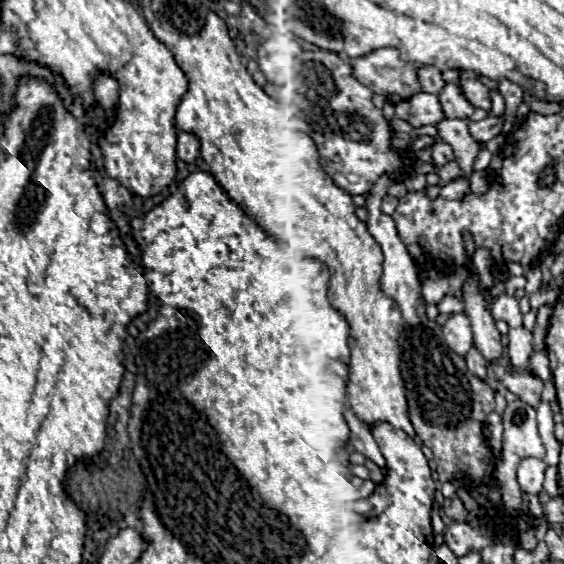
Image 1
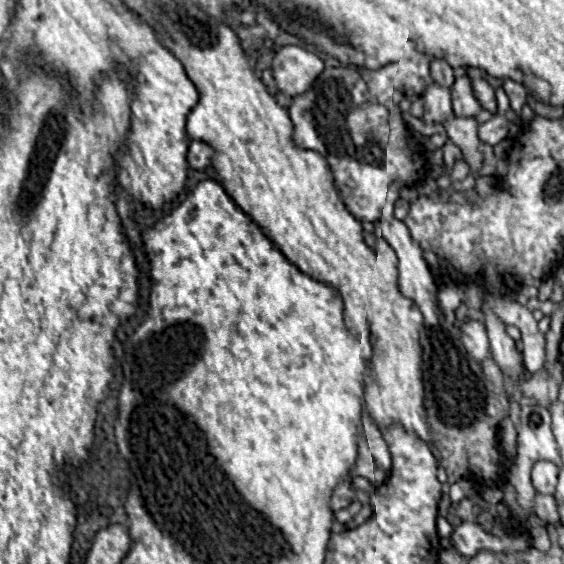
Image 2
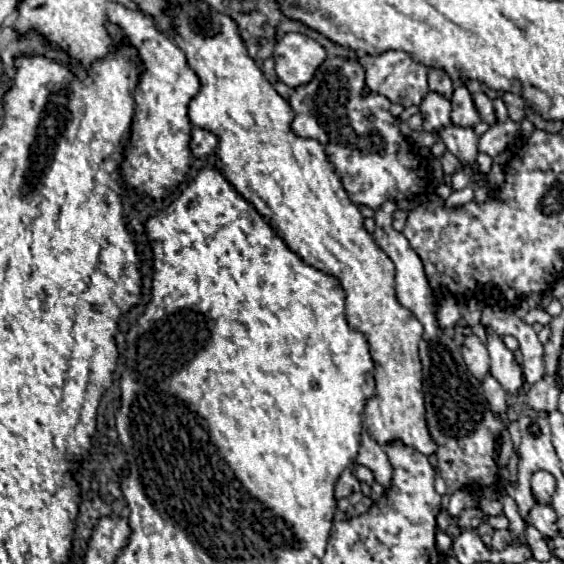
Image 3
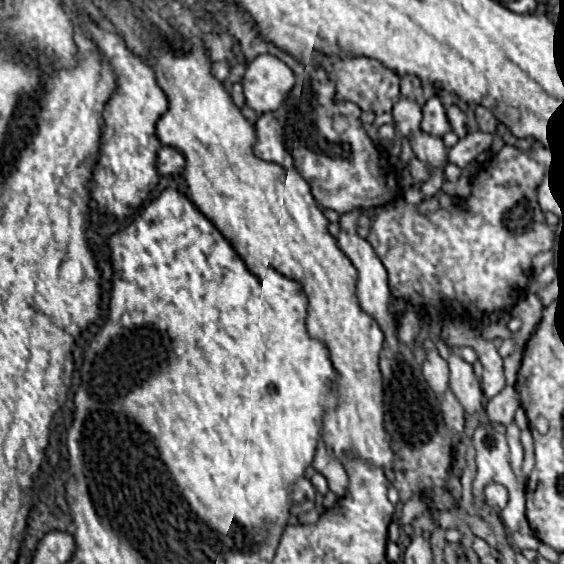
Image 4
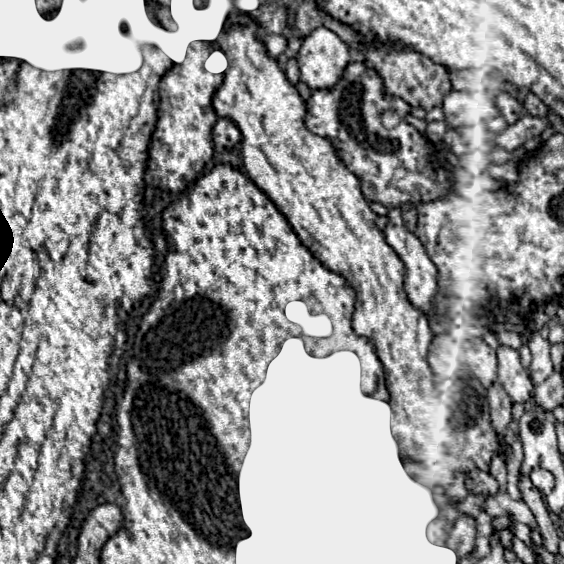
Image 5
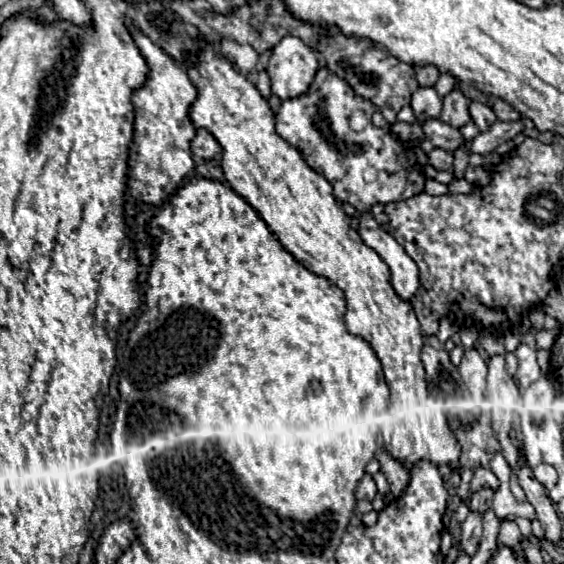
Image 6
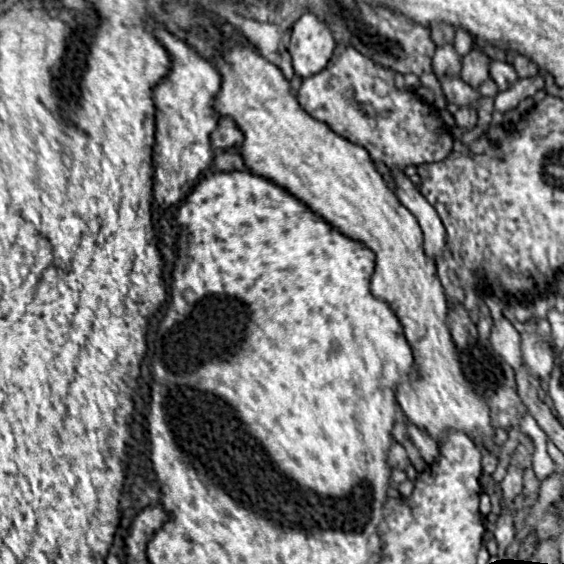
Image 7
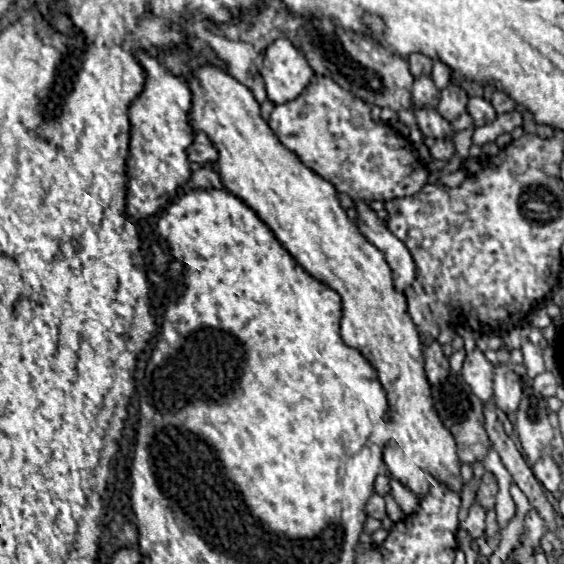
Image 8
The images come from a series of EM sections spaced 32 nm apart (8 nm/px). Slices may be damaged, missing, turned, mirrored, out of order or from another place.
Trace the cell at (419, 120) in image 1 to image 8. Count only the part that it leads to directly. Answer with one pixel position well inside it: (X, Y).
(426, 93)

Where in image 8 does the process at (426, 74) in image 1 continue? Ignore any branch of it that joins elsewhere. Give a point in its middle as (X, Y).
(420, 64)

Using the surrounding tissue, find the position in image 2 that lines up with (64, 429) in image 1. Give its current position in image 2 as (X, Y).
(51, 427)

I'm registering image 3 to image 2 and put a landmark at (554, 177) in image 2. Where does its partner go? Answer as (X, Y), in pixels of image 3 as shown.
(553, 189)

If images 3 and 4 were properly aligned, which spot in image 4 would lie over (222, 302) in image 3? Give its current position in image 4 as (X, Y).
(179, 321)

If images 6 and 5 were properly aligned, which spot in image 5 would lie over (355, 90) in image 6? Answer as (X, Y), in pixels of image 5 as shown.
(387, 89)

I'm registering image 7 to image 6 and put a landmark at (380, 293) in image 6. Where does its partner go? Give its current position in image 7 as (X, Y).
(409, 255)

